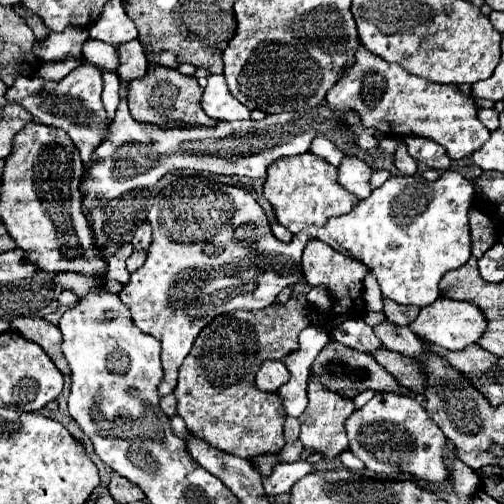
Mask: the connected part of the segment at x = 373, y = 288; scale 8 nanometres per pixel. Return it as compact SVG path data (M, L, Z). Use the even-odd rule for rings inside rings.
M370 270L366 272L364 302L366 302L366 310L372 310L372 312L382 312L382 292L380 292L380 288L378 288L376 276L374 276Z

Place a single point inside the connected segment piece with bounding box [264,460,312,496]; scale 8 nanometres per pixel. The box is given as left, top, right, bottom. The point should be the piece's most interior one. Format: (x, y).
(283, 476)

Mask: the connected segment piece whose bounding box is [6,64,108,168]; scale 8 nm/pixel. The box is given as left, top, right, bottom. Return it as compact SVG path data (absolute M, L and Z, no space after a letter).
M80 64L66 78L58 82L44 80L38 74L18 76L14 84L6 90L6 100L18 102L34 116L36 122L64 130L78 148L84 166L90 168L90 160L94 160L94 148L98 148L102 136L106 136L106 124L108 124L100 92L102 92L100 70L92 64Z

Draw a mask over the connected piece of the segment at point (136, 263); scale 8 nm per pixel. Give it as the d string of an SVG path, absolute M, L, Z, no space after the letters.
M134 250L132 256L126 260L126 268L128 268L128 272L138 270L138 268L144 264L144 260L146 260L146 250Z

